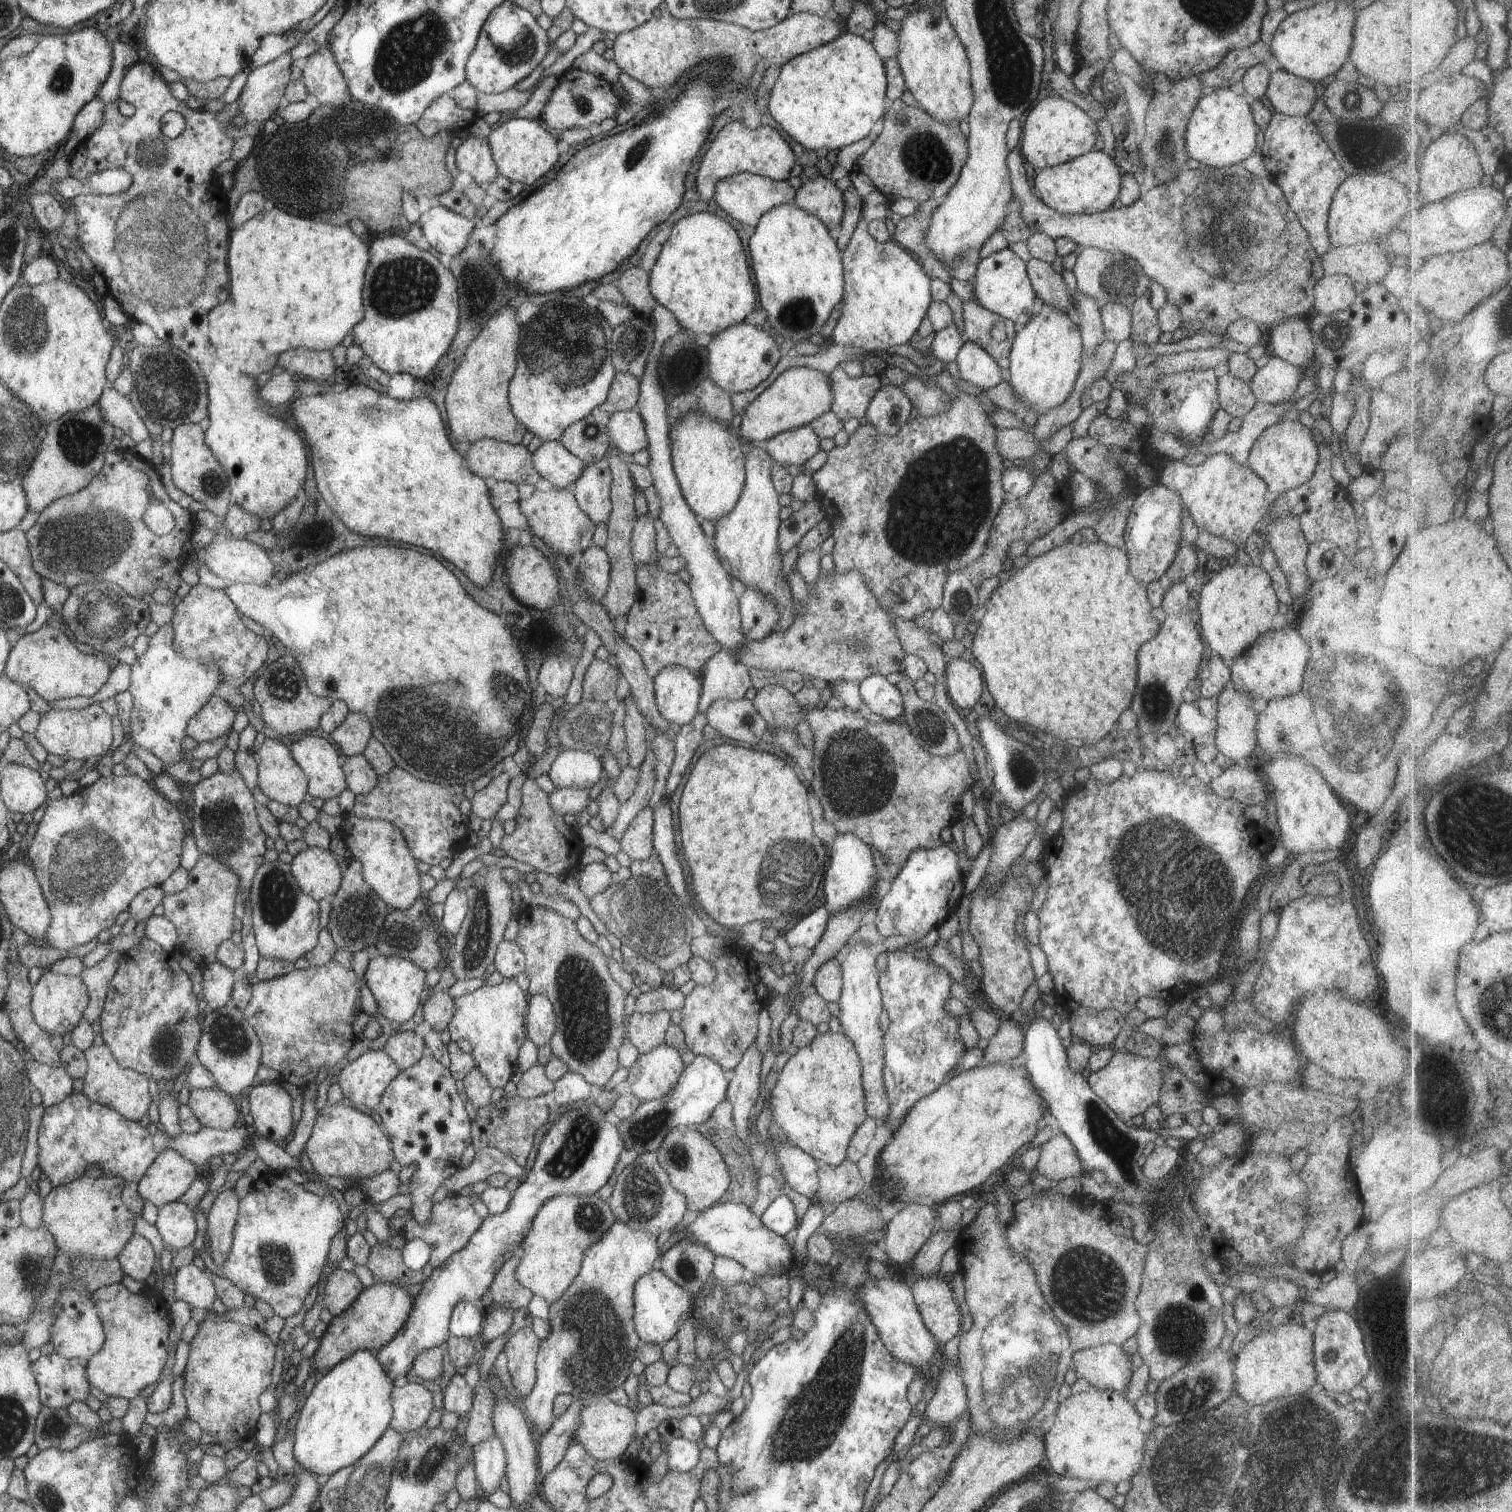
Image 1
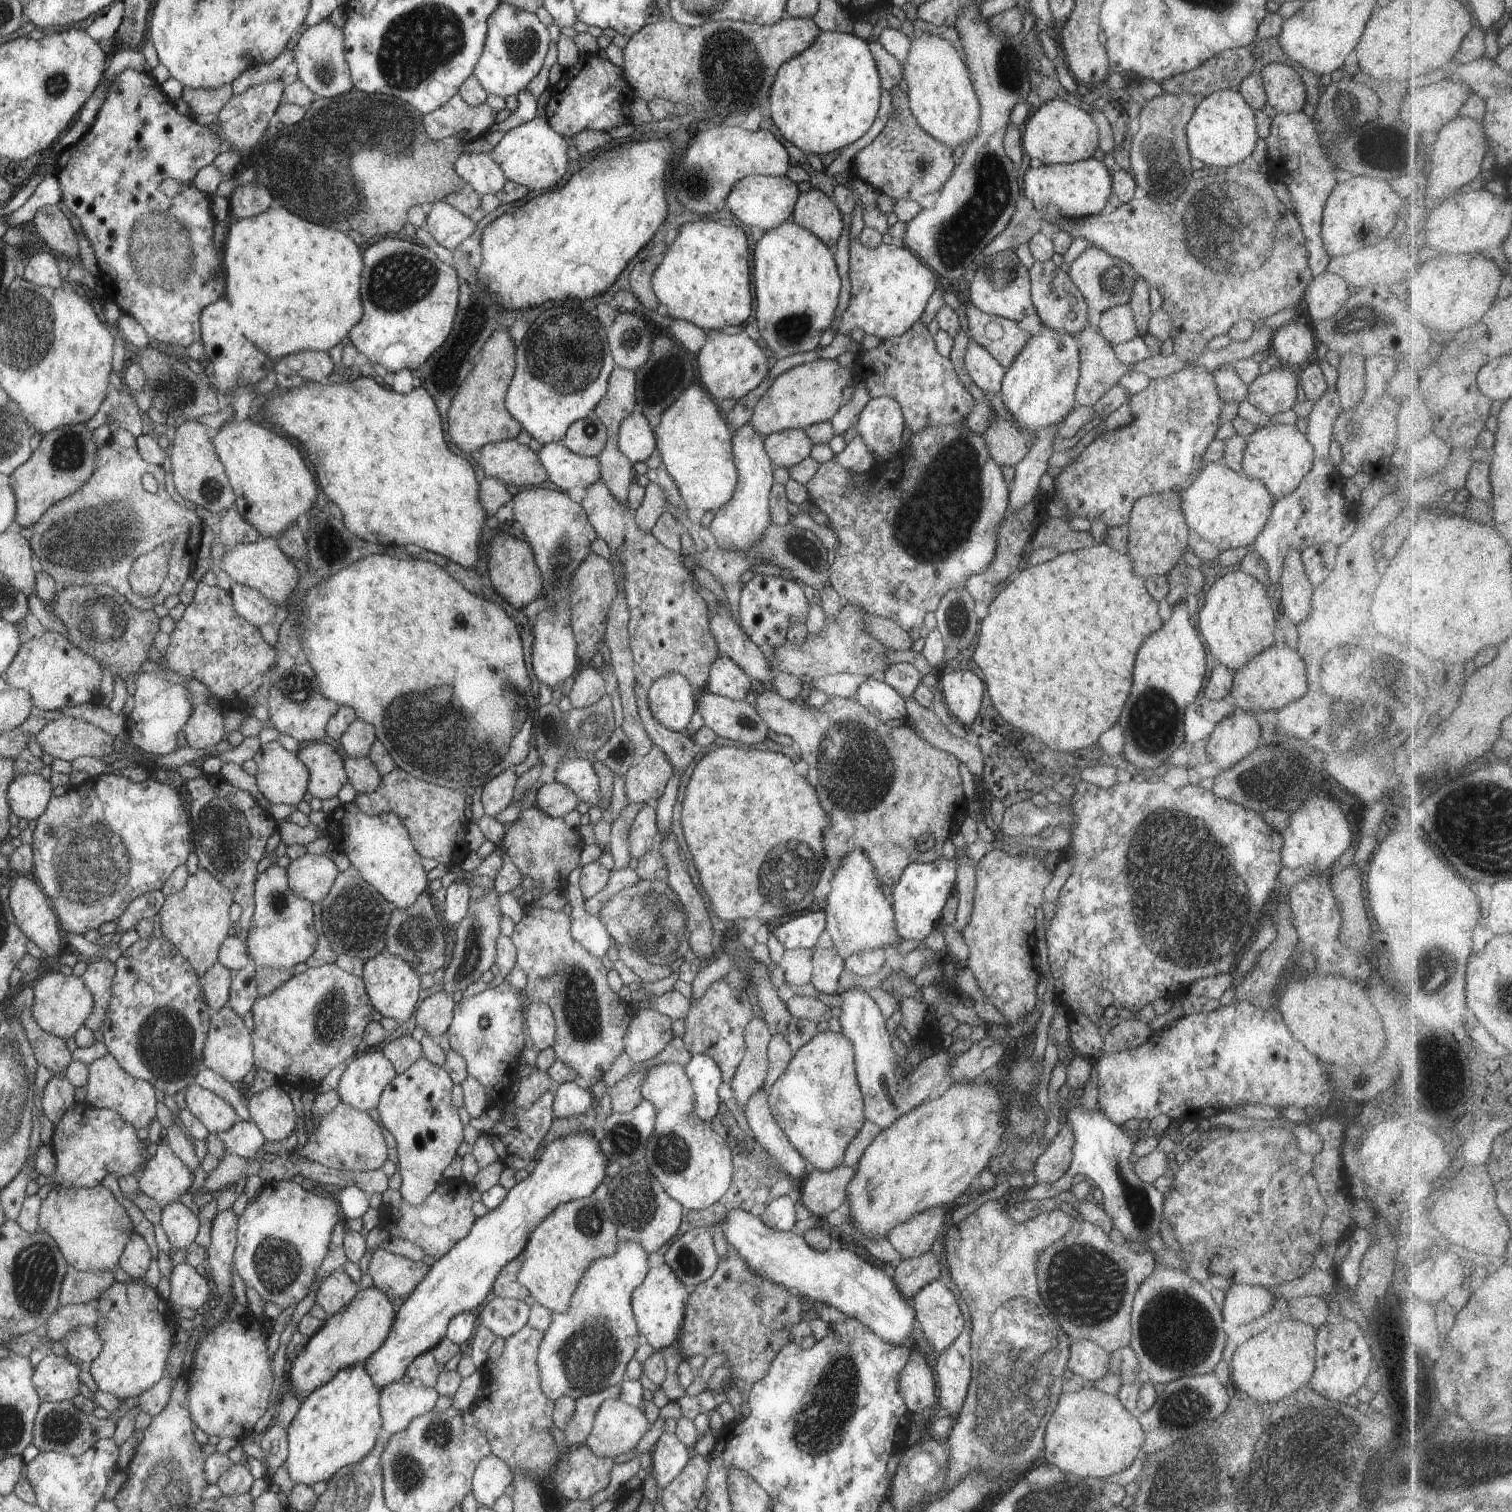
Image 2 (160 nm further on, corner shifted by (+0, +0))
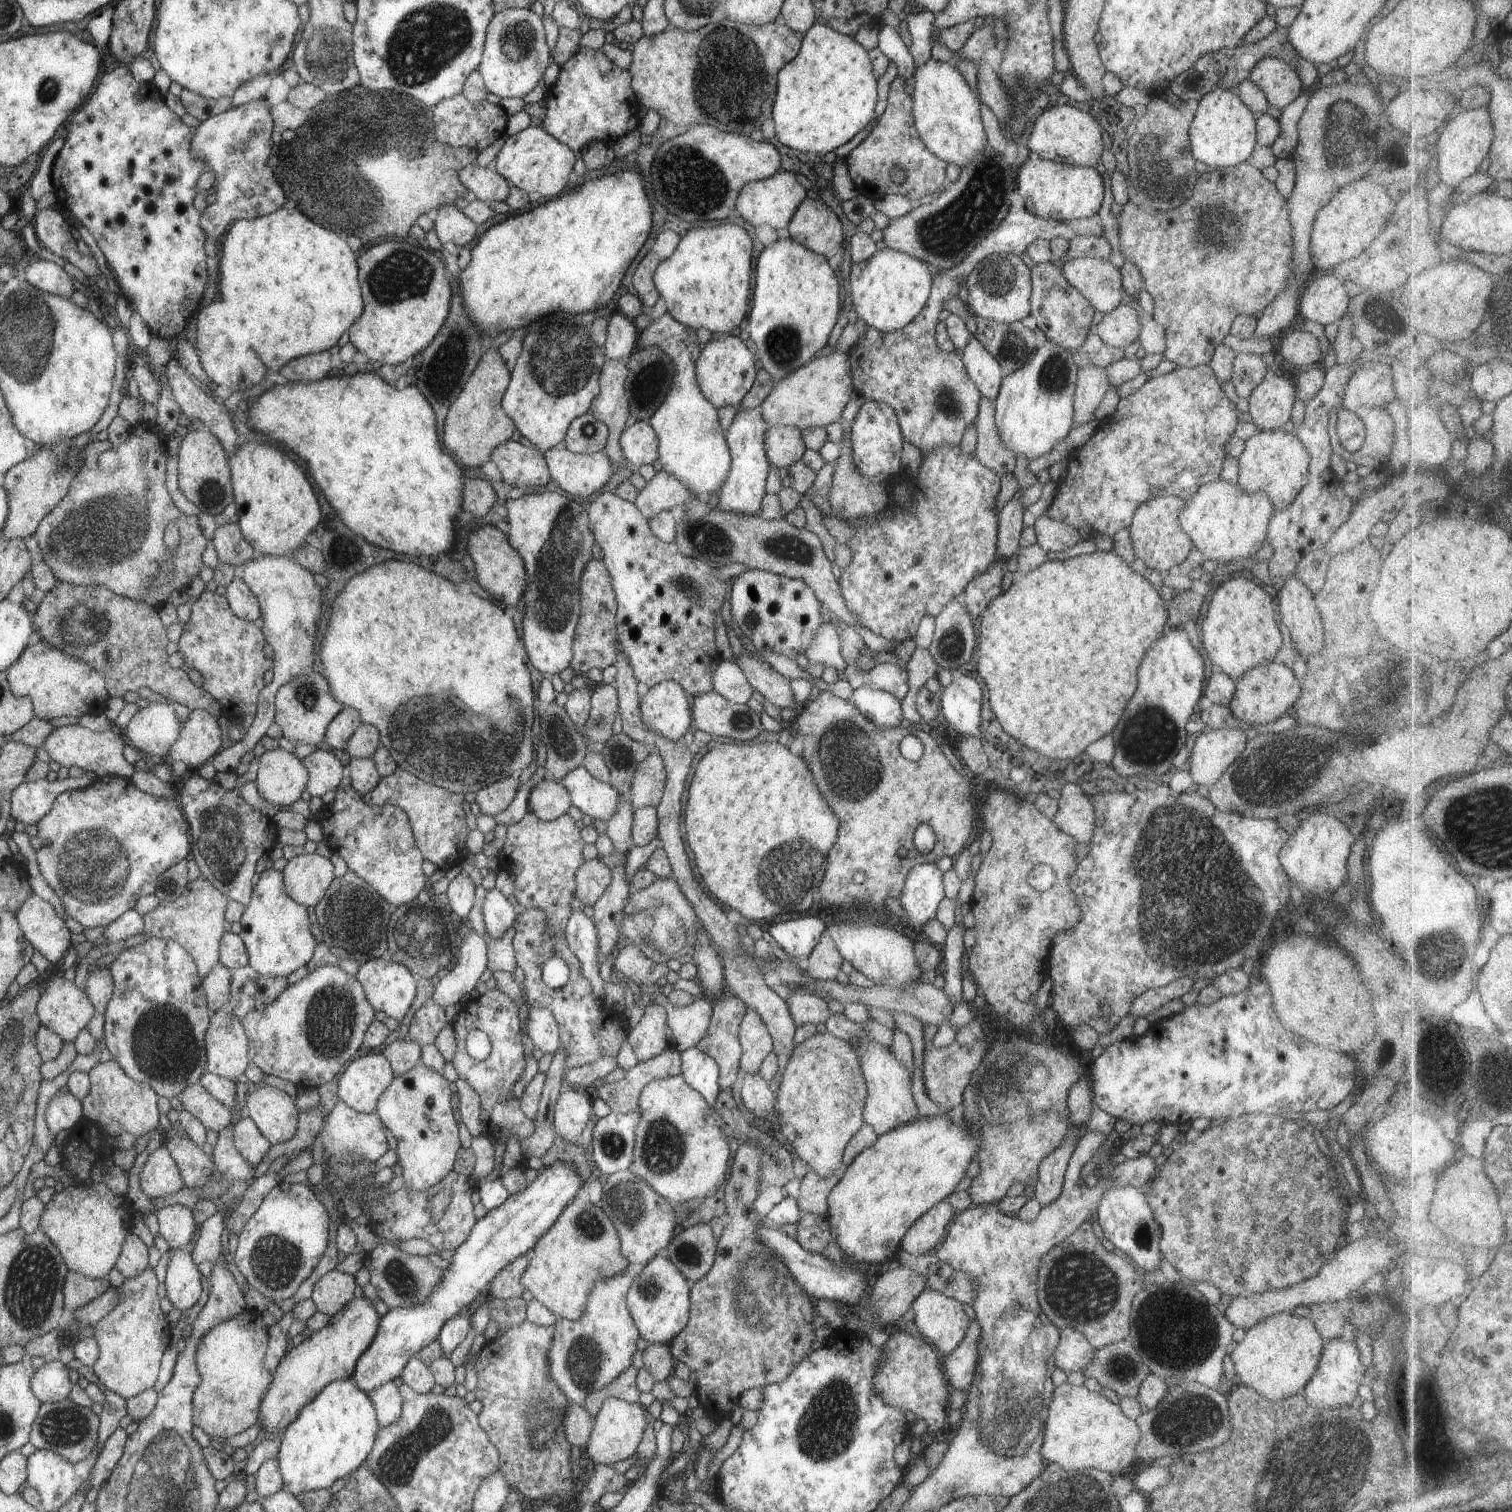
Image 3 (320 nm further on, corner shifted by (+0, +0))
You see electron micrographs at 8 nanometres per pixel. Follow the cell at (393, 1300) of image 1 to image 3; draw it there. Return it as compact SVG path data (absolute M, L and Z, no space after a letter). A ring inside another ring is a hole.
M355 1298L348 1306L334 1313L330 1322L310 1338L295 1346L278 1363L259 1408L260 1439L264 1434L282 1433L299 1417L301 1411L318 1397L332 1381L350 1379L363 1352L375 1340L382 1320L368 1299Z

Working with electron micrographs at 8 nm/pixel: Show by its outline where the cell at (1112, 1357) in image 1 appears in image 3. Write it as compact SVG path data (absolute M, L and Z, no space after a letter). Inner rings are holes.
M1073 1328L1059 1329L1060 1340L1055 1350L1055 1366L1068 1374L1080 1371L1091 1363L1095 1348L1088 1339Z

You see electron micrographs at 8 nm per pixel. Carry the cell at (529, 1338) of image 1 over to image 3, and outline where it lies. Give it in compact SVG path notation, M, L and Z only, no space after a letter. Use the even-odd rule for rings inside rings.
M526 1319L487 1341L474 1356L474 1370L477 1374L476 1400L480 1400L483 1406L480 1422L499 1449L499 1472L527 1505L531 1500L540 1500L544 1496L570 1500L578 1494L570 1468L570 1443L564 1438L562 1426L571 1402L552 1378L549 1369L549 1354L555 1337L554 1325L543 1327Z

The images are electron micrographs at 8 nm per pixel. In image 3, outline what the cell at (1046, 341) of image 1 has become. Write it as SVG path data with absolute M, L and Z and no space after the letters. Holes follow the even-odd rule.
M1047 342L1041 348L1035 348L1033 355L1024 366L1015 373L1004 374L995 404L995 425L1001 441L1016 456L1025 456L1028 460L1048 455L1054 448L1064 444L1064 438L1073 428L1072 396L1077 385L1077 364L1069 350L1056 343Z

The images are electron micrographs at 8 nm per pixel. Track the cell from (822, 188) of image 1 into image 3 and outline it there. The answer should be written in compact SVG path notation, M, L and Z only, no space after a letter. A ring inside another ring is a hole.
M808 197L800 203L796 212L792 215L786 230L789 232L789 238L794 242L814 251L816 254L822 255L828 260L840 250L840 245L844 240L840 219L838 219L832 209L822 200L817 201Z

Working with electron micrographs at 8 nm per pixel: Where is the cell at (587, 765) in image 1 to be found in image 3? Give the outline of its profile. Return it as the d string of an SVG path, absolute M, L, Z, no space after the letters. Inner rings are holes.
M584 765L571 770L562 780L580 812L593 820L608 822L617 813L621 795L608 782L596 779Z

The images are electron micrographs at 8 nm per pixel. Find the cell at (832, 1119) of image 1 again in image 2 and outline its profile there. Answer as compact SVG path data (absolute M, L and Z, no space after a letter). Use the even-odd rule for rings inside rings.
M833 1031L819 1032L804 1046L795 1049L784 1074L767 1089L770 1110L792 1146L814 1168L831 1171L843 1165L846 1147L865 1123L863 1094L855 1071L855 1052L850 1040Z

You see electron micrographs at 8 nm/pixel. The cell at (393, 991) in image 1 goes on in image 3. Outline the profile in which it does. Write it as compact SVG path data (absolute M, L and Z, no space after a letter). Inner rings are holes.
M367 960L356 978L363 983L367 998L377 1011L402 1020L416 996L416 980L407 966L388 960Z

